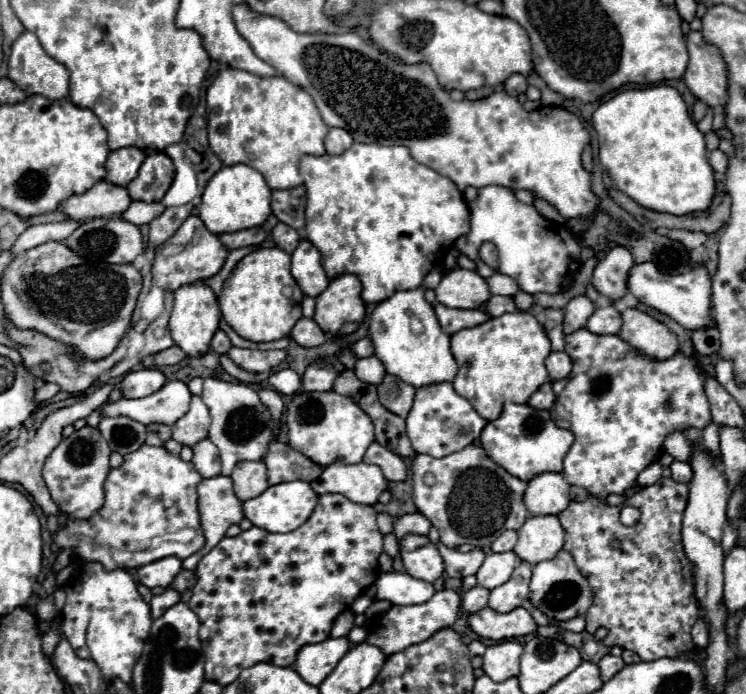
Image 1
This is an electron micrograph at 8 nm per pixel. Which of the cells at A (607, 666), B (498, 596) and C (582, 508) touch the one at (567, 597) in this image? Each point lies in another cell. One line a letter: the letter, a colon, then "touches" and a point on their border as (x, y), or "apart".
A: apart
B: touches (529, 582)
C: touches (581, 575)

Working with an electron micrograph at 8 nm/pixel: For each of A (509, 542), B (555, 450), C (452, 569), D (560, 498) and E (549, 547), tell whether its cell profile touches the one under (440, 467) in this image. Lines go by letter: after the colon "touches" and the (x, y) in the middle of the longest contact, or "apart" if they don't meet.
A: touches (501, 533)
B: touches (501, 465)
C: touches (447, 546)
D: touches (523, 500)
E: touches (523, 522)

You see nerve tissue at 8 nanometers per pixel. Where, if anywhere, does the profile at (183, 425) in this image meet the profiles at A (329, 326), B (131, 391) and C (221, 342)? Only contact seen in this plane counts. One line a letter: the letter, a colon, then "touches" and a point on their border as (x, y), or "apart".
A: apart
B: apart
C: apart

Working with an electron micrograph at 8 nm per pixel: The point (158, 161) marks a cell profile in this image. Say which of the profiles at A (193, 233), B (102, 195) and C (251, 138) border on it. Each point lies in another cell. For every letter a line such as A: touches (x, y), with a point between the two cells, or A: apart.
A: apart
B: touches (129, 194)
C: apart

